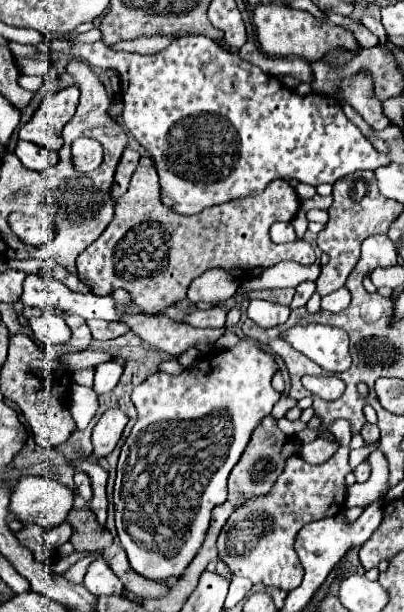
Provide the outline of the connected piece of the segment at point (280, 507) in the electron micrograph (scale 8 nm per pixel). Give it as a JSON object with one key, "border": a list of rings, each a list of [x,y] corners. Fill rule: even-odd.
{"border":[[[360,434],[352,438],[349,447],[339,447],[337,453],[321,465],[309,465],[299,455],[289,457],[281,477],[277,477],[273,489],[265,497],[249,497],[249,501],[241,503],[235,513],[231,513],[217,537],[217,549],[233,575],[247,577],[253,585],[263,583],[281,591],[293,591],[301,585],[303,567],[293,549],[295,535],[303,525],[337,515],[343,509],[345,475],[351,473],[349,452],[365,446]]]}

